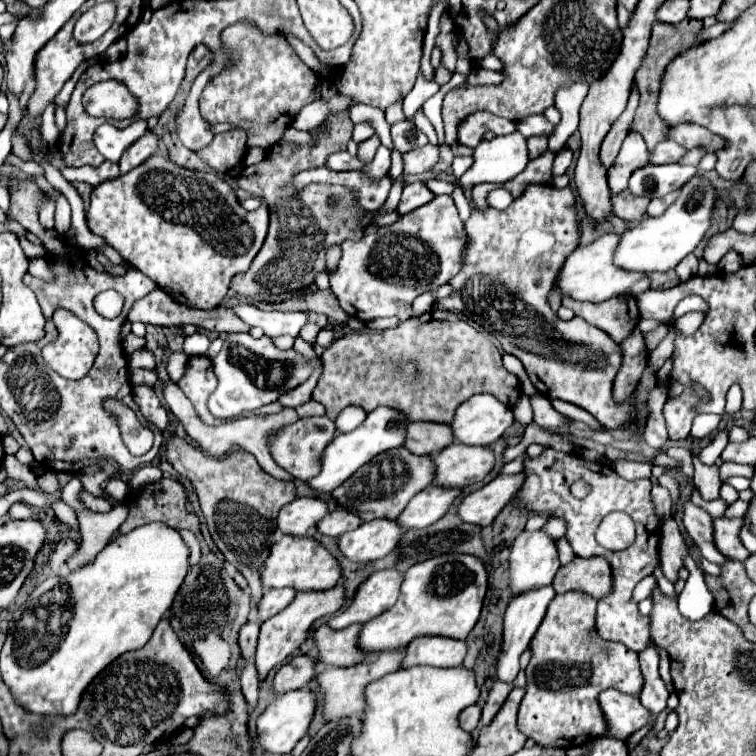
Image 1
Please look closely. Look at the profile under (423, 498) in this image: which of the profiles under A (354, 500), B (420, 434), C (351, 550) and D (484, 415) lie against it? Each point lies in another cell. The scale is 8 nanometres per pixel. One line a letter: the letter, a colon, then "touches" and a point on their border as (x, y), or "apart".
A: touches (412, 497)
B: apart
C: touches (400, 525)
D: apart

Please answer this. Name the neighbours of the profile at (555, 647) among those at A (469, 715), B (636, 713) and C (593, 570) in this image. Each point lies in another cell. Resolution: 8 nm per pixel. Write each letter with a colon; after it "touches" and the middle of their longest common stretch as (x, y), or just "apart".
A: apart
B: touches (601, 708)
C: touches (579, 590)

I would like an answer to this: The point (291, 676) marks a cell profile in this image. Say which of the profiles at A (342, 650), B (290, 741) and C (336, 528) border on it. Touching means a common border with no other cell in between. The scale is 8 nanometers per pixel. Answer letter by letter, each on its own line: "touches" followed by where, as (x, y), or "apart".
A: touches (315, 660)
B: touches (292, 690)
C: apart

